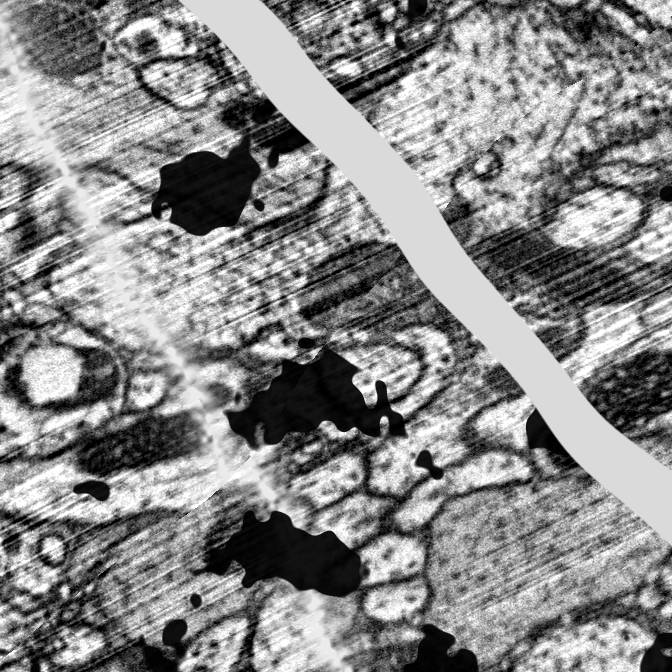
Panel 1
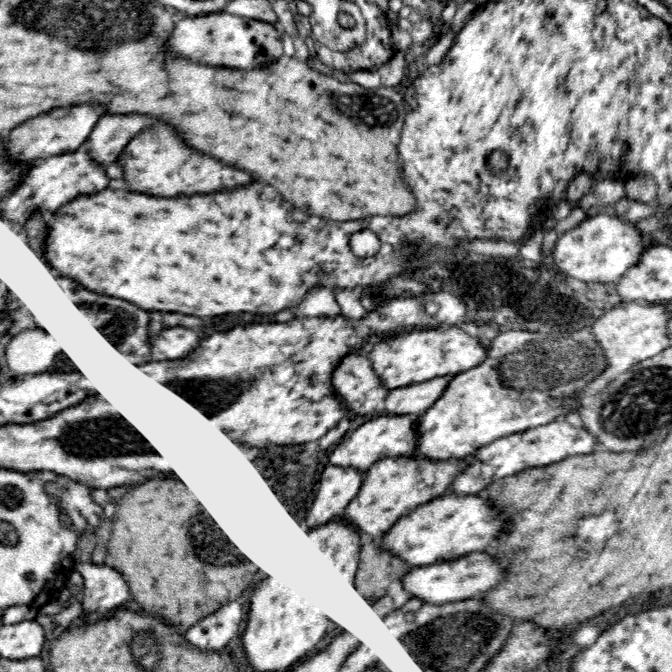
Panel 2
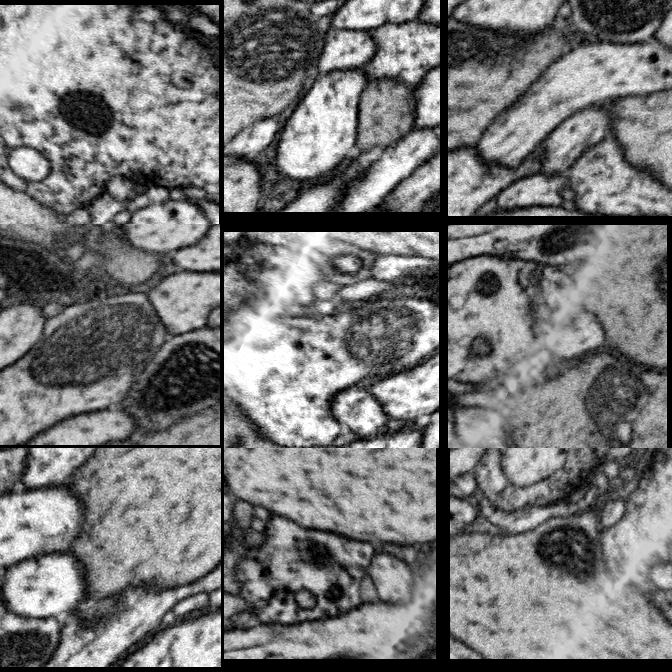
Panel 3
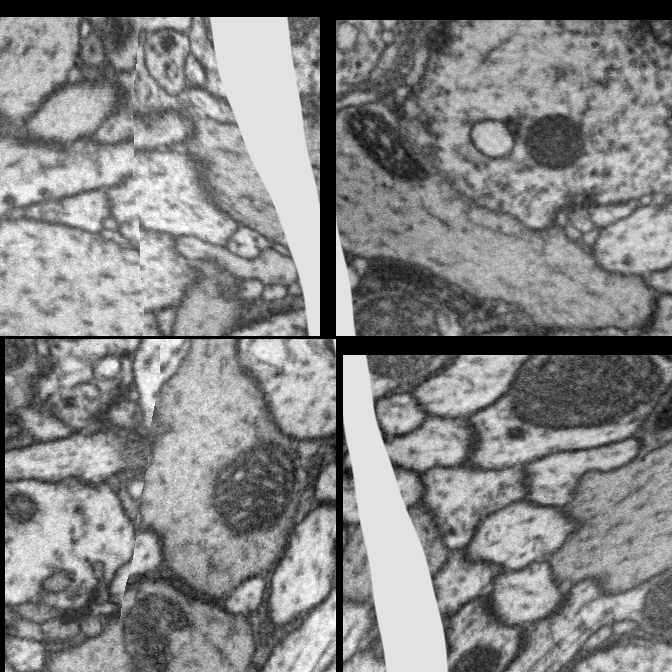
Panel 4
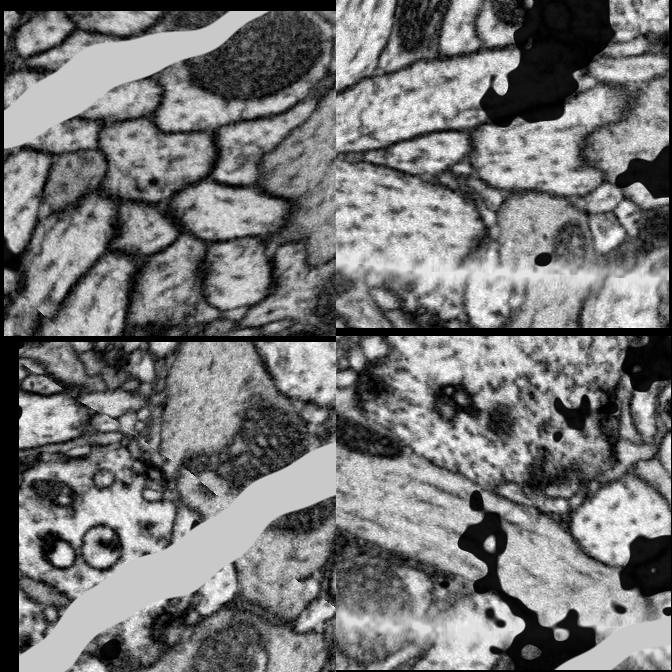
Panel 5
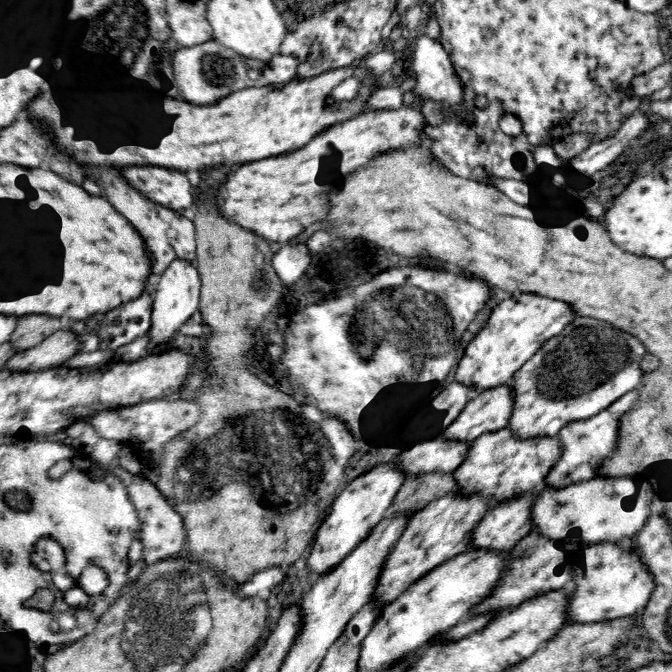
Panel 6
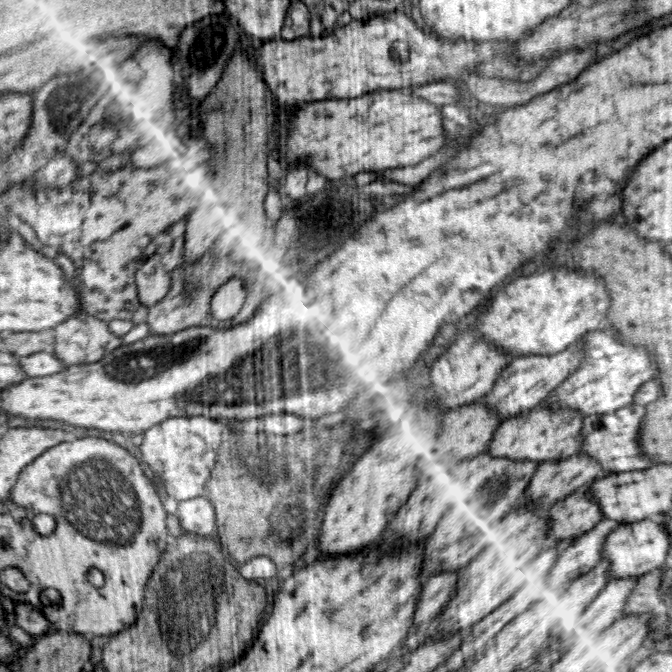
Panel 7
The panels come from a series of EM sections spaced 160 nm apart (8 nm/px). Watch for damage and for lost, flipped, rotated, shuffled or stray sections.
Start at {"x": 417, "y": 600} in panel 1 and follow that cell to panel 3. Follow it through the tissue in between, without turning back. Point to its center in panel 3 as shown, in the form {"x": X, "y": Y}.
{"x": 50, "y": 586}

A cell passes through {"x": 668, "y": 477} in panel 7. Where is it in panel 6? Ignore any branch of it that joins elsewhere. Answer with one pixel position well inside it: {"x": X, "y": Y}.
{"x": 602, "y": 510}

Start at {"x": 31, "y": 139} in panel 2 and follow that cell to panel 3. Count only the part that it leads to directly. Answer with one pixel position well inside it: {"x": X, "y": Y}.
{"x": 596, "y": 71}

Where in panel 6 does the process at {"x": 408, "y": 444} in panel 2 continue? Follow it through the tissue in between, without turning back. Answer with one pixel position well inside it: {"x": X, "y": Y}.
{"x": 495, "y": 409}

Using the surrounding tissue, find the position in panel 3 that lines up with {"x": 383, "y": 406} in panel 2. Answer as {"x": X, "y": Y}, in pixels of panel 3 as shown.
{"x": 364, "y": 432}

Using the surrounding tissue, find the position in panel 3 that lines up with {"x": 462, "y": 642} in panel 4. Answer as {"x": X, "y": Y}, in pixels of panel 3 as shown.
{"x": 9, "y": 630}

